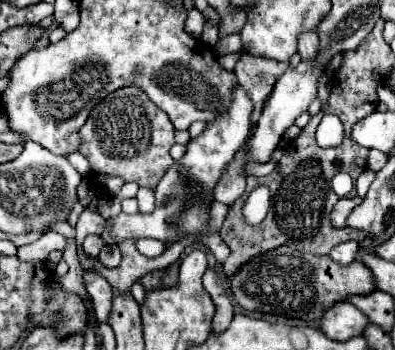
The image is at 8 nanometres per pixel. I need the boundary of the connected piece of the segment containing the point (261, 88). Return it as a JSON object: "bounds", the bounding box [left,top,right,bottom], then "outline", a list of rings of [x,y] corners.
{"bounds":[235,52,289,126],"outline":[[[243,52],[235,64],[235,74],[237,74],[237,82],[247,90],[249,98],[255,104],[251,122],[253,126],[257,124],[257,118],[261,116],[263,104],[267,100],[267,96],[271,94],[273,82],[277,82],[277,78],[289,68],[289,64],[283,62],[275,62],[275,60],[263,60],[259,56],[251,56],[247,52]]]}

